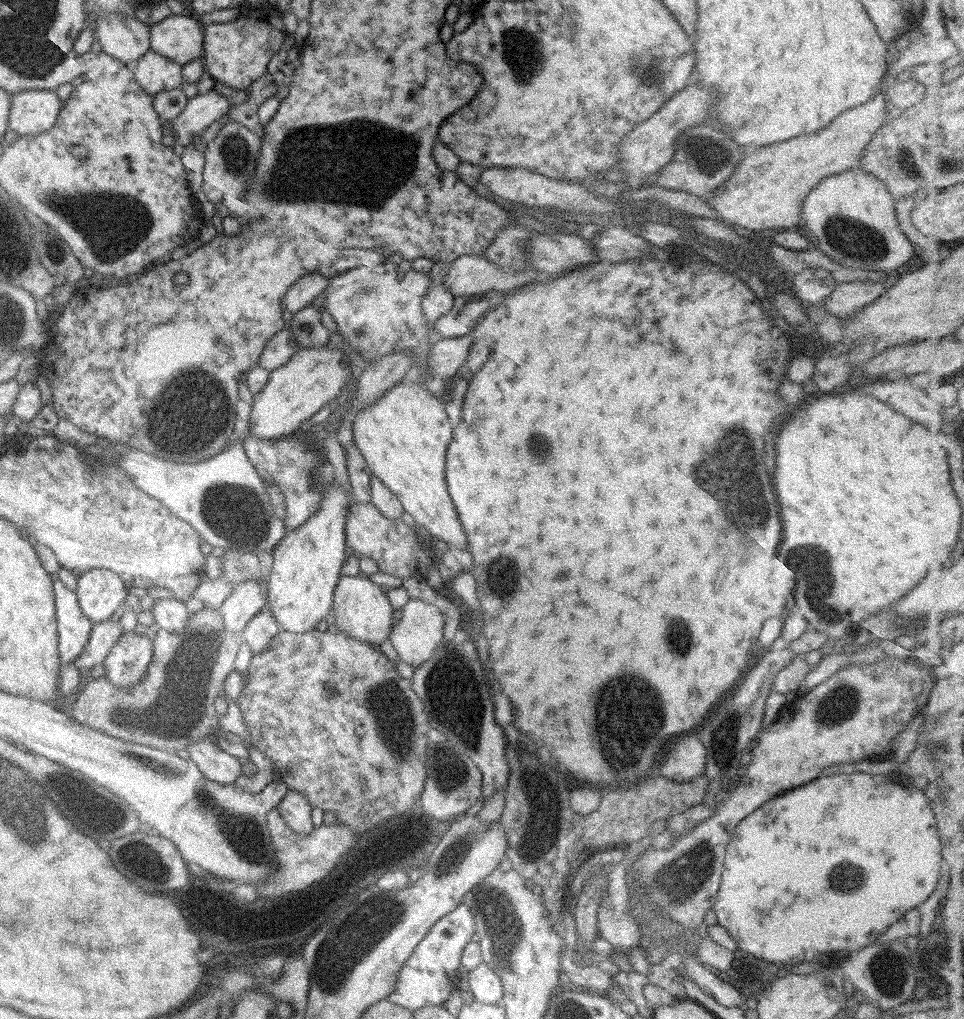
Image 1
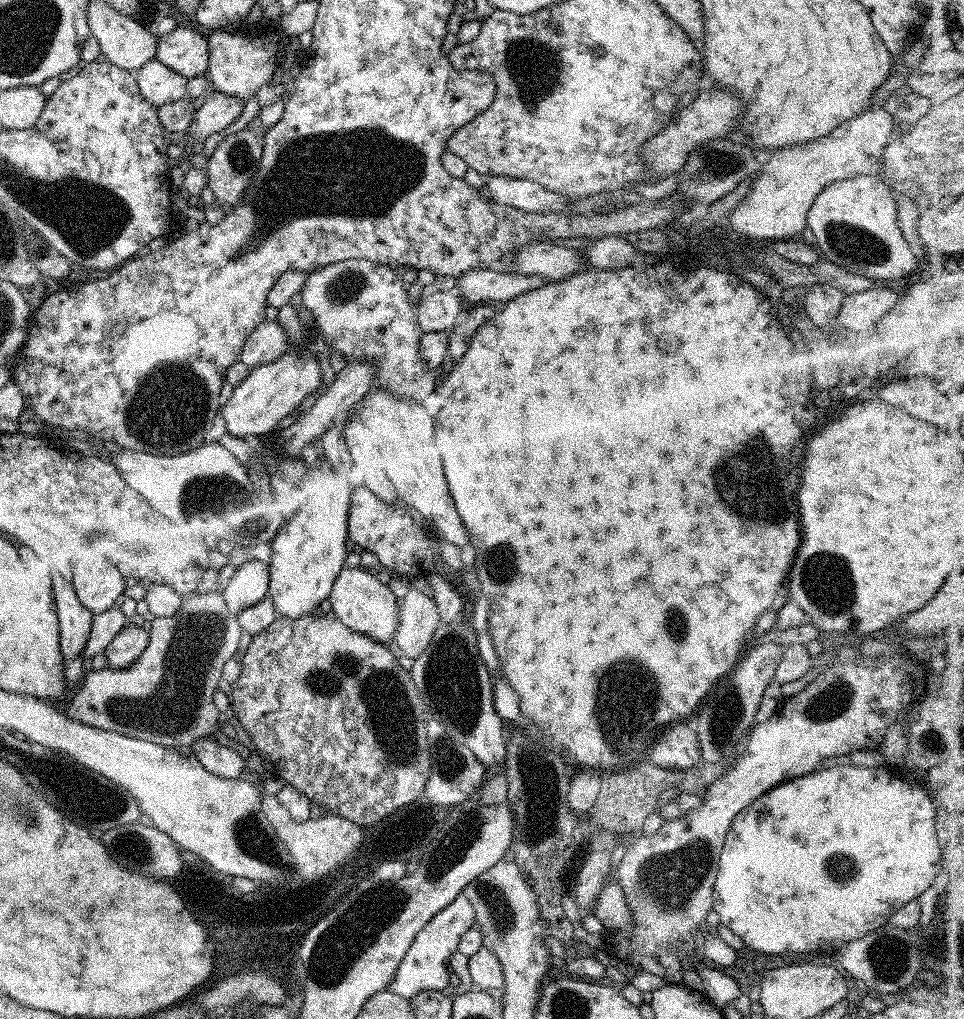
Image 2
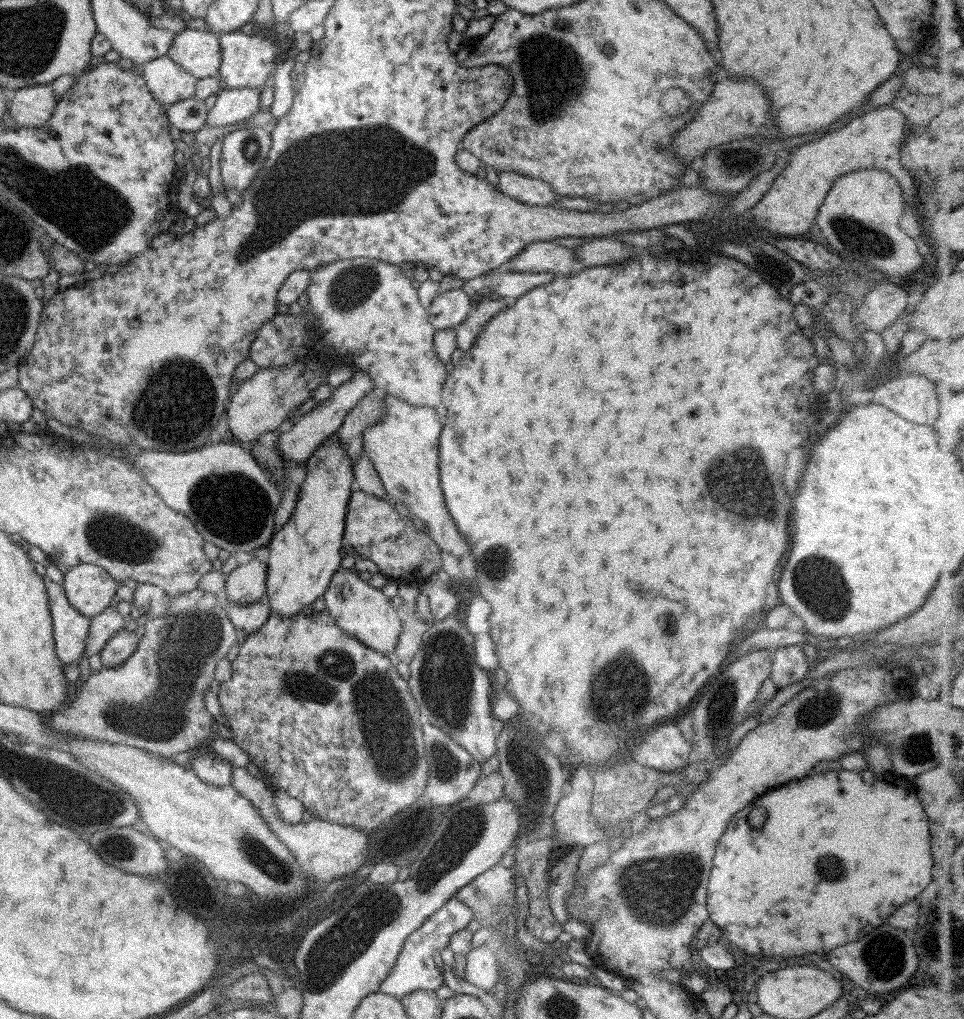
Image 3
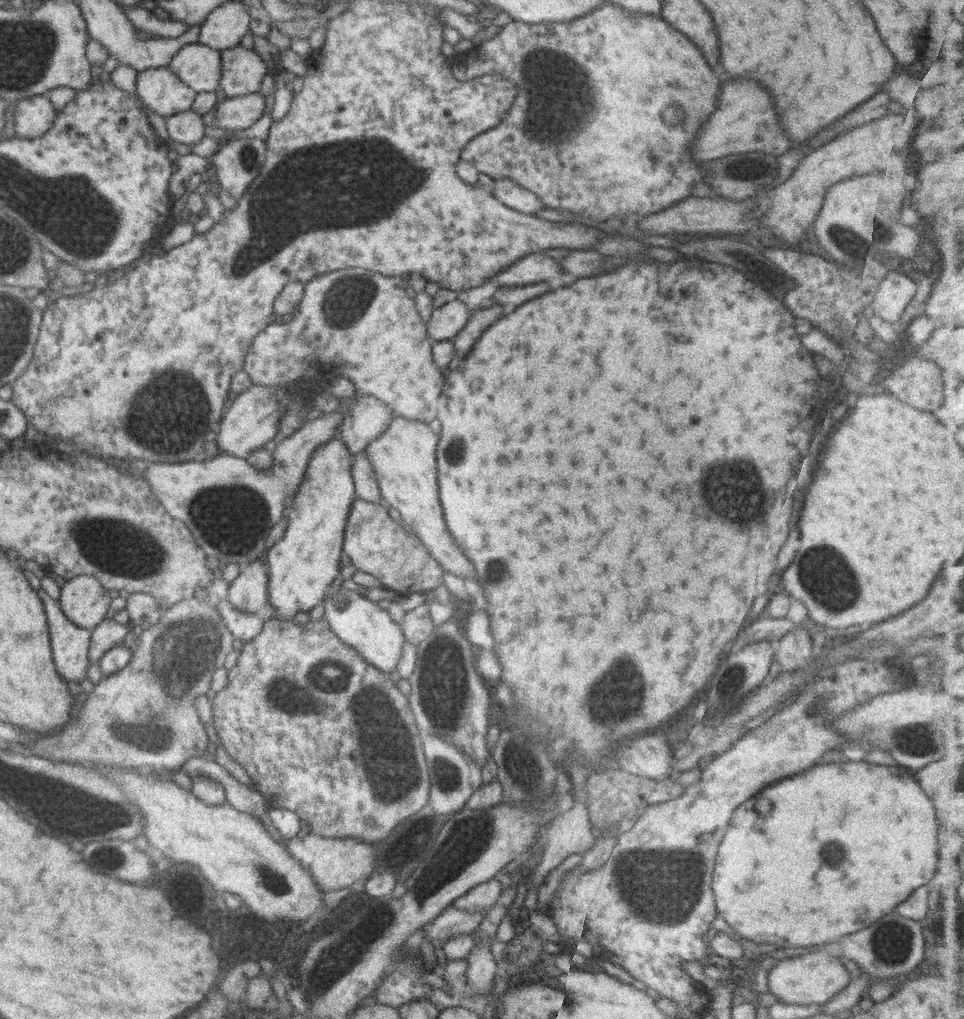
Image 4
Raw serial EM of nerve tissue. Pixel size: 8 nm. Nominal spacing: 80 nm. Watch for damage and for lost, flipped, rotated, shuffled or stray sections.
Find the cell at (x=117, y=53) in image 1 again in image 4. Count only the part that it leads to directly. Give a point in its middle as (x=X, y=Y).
(x=107, y=22)

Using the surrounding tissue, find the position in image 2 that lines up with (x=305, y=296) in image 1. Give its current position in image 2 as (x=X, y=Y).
(x=286, y=290)

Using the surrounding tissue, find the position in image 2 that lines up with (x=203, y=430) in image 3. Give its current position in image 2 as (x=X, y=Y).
(x=195, y=432)

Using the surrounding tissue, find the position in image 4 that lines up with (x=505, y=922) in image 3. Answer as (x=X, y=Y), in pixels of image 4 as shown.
(x=501, y=933)

